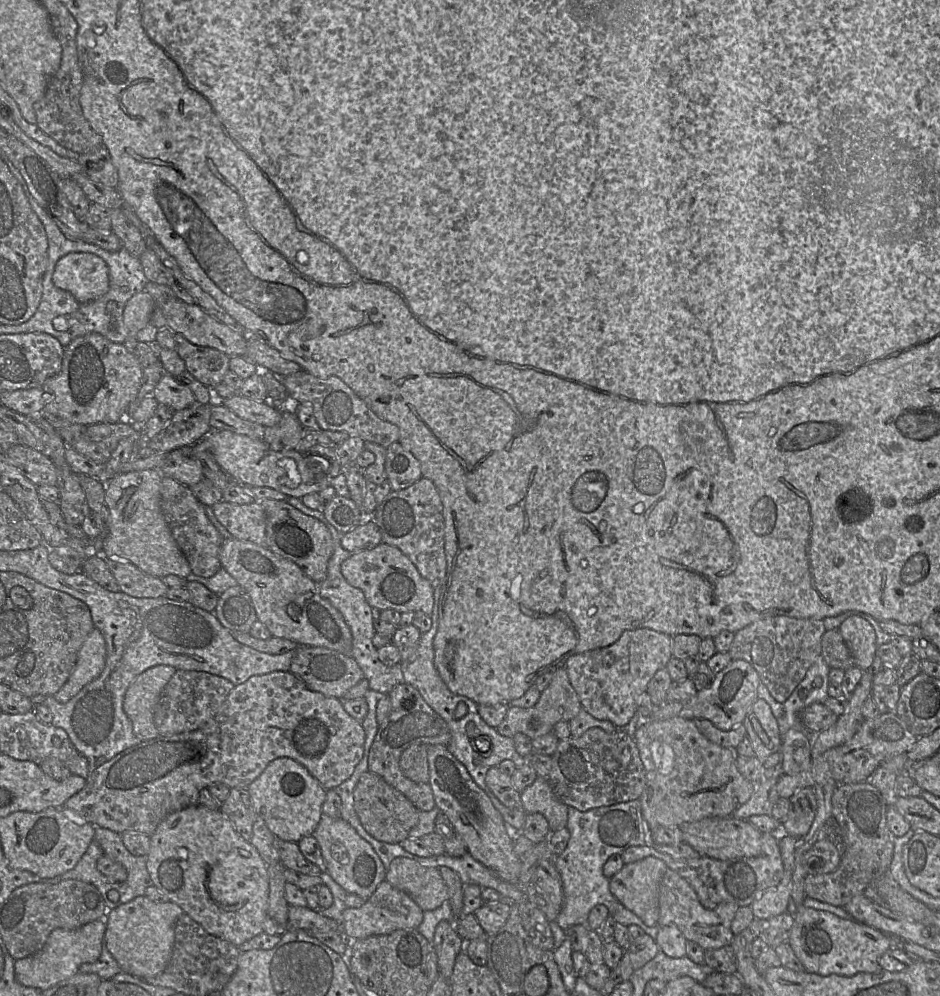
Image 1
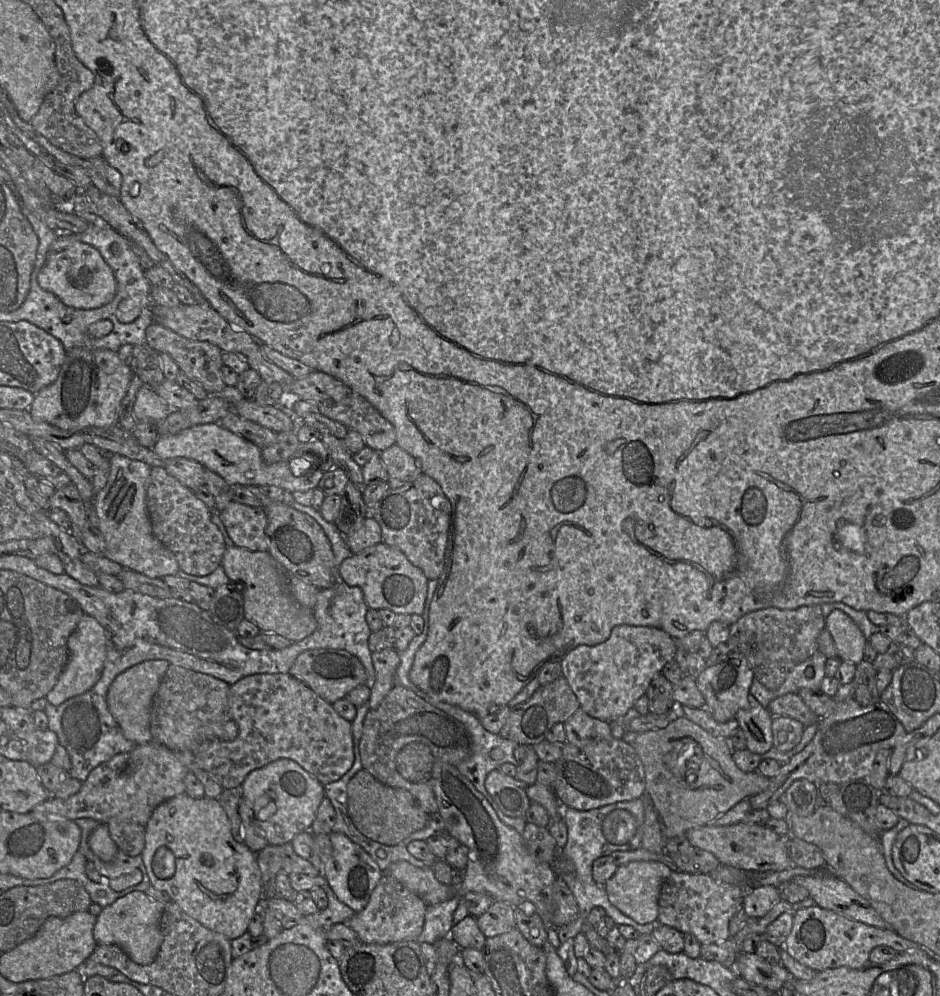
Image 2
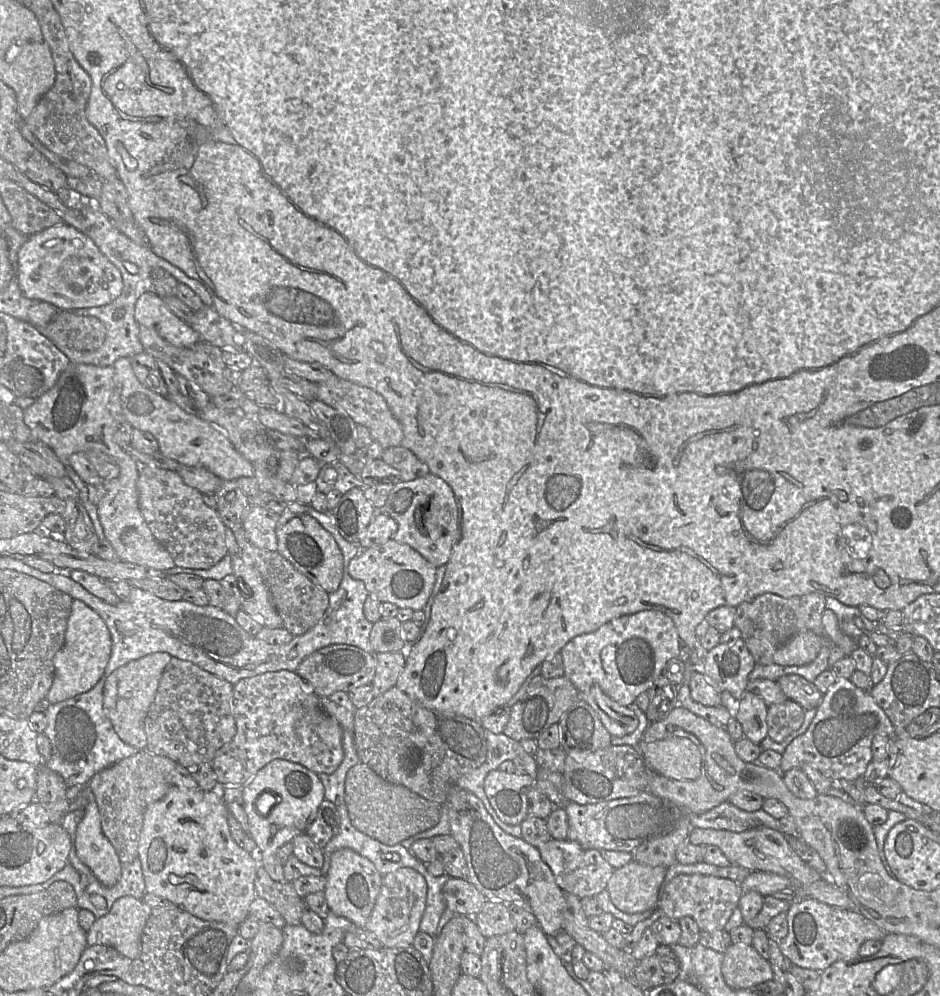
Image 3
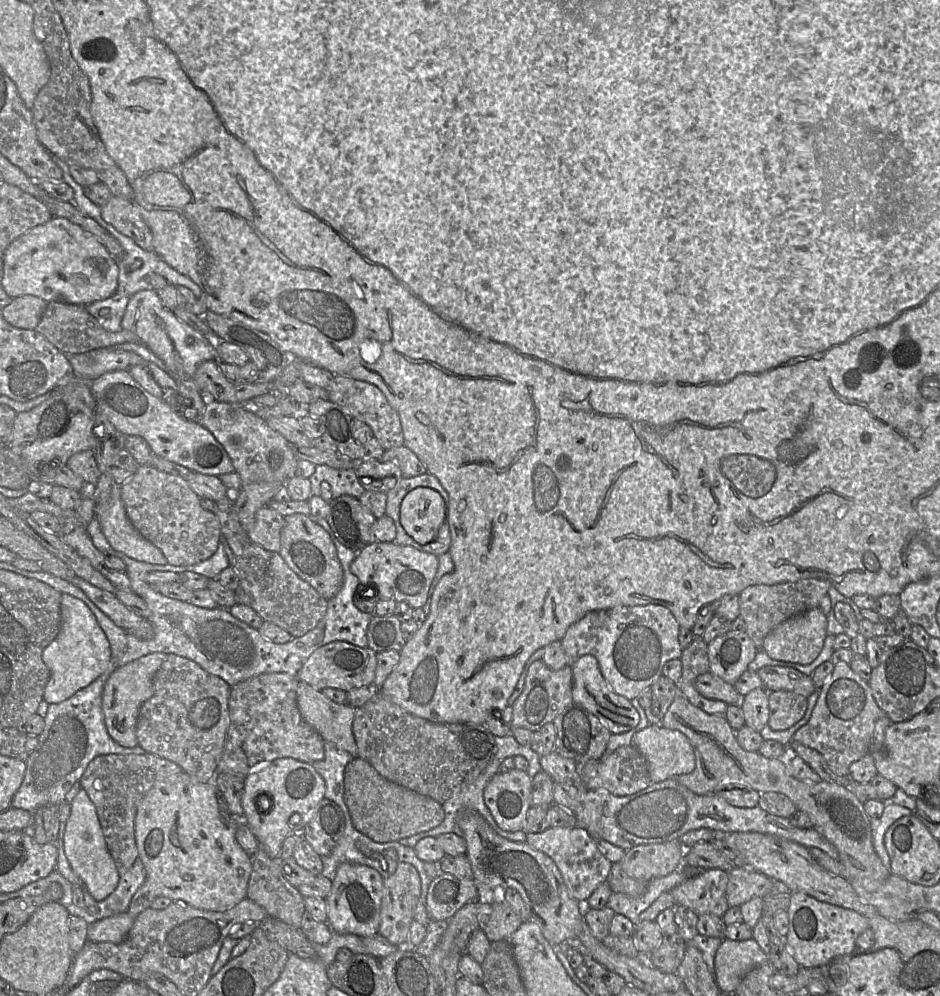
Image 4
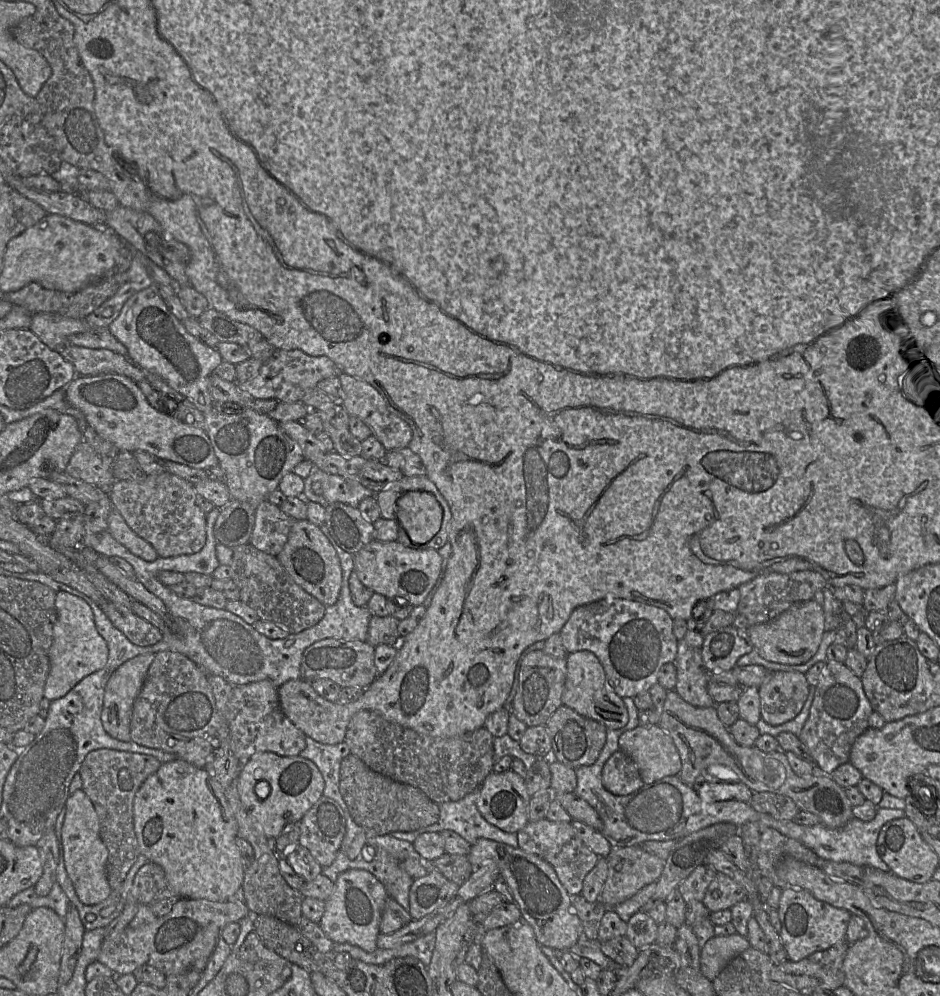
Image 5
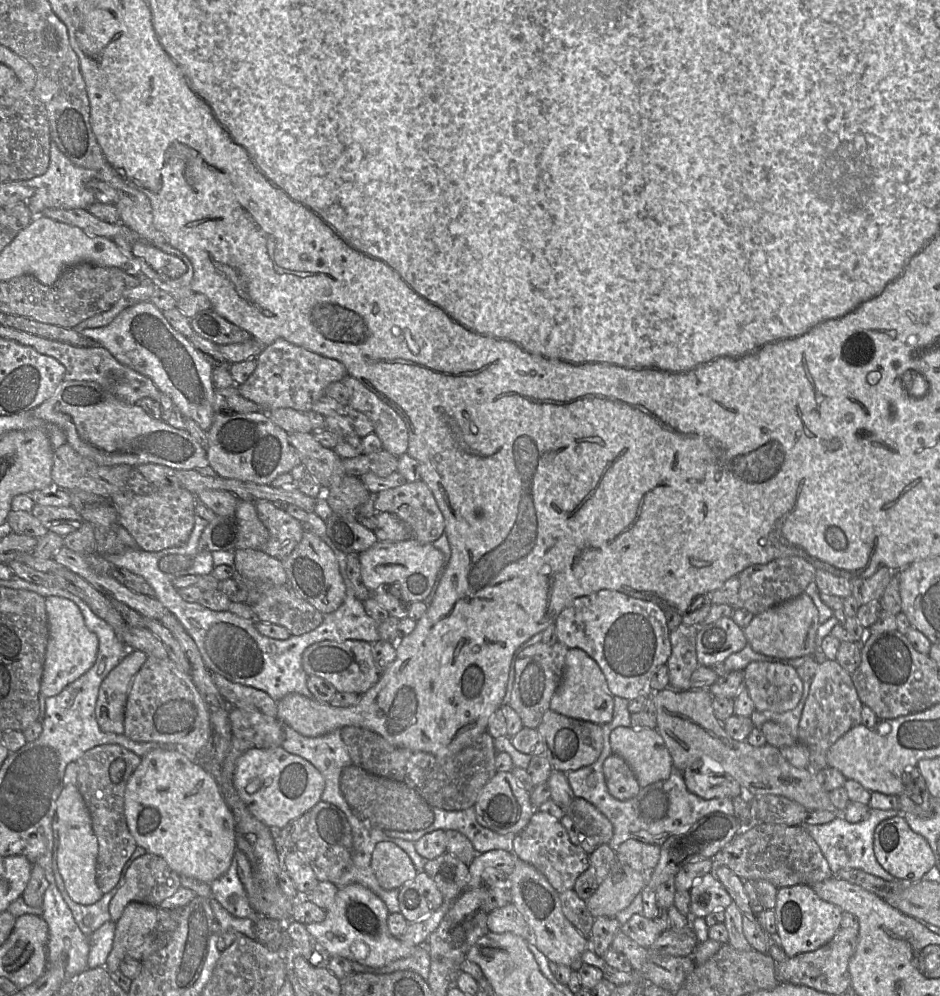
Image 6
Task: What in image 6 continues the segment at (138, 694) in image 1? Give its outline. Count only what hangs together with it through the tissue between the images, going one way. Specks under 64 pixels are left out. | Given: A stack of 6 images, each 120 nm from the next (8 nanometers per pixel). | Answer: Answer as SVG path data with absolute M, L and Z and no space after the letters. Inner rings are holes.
M131 651L105 678L99 689L96 718L105 732L124 734L125 709L133 680L148 655Z

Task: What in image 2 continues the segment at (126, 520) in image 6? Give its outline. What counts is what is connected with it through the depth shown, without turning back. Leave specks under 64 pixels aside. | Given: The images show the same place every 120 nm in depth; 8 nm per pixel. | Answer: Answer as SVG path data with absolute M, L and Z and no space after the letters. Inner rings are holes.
M151 467L146 486L146 505L153 534L175 555L181 571L206 576L220 566L227 546L222 533L212 522L211 510L164 467Z

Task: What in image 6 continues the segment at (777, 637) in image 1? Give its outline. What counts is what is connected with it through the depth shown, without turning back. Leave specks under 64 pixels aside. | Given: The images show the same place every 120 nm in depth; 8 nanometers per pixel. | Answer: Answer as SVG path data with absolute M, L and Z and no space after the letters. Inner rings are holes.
M798 556L778 558L765 564L754 564L748 566L738 574L740 588L738 591L737 605L733 607L744 608L753 615L764 612L771 607L804 593L809 583L815 581L816 570L817 569L815 569L811 563Z

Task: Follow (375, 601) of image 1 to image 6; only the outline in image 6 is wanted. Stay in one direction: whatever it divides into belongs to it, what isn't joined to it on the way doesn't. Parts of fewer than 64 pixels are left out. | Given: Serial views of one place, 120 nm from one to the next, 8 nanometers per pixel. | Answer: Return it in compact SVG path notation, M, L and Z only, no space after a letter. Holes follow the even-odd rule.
M414 538L404 541L378 541L368 550L359 554L361 574L365 586L375 591L381 585L399 588L402 599L408 602L423 601L430 594L437 575L445 568L445 557L432 543L422 543Z

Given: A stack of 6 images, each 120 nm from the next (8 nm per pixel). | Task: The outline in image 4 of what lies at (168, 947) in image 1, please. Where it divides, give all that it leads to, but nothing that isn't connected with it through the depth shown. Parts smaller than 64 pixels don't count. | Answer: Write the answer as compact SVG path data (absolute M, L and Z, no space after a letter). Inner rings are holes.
M127 912L98 920L88 925L87 942L122 943L134 924Z

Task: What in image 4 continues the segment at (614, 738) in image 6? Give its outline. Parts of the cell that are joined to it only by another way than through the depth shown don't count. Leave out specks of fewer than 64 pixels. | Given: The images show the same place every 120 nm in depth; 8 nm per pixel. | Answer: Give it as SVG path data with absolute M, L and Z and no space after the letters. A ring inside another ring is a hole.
M650 724L633 736L631 745L646 759L652 783L669 777L688 777L695 771L693 747L678 730Z

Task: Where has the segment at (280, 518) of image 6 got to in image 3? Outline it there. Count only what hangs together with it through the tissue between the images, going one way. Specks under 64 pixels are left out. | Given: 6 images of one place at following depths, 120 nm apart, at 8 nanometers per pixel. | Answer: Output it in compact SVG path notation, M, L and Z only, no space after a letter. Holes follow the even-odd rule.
M260 506L248 507L243 522L247 539L256 547L277 551L276 525L279 515Z

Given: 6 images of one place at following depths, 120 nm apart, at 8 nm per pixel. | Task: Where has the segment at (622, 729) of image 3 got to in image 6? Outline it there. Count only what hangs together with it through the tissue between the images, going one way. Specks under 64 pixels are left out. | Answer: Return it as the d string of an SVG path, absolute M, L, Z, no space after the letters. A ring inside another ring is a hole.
M568 649L562 681L551 699L550 710L567 717L600 725L612 720L614 697L608 688L606 678L595 660L582 649Z

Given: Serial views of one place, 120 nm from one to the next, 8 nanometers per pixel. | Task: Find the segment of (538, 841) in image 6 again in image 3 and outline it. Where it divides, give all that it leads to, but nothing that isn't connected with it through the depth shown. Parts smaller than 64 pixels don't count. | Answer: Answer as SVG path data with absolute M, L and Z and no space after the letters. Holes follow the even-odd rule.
M551 838L537 848L563 892L574 894L580 899L595 897L606 889L607 882L614 871L599 850L583 849L578 842L573 840Z

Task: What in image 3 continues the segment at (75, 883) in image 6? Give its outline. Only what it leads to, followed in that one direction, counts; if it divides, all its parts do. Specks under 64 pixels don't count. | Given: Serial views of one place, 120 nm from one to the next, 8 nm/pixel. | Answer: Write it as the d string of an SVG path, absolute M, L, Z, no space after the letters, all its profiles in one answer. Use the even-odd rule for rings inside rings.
M87 785L81 787L85 807L75 835L76 853L98 881L104 887L111 888L121 877L122 863L102 831L100 813L92 790Z

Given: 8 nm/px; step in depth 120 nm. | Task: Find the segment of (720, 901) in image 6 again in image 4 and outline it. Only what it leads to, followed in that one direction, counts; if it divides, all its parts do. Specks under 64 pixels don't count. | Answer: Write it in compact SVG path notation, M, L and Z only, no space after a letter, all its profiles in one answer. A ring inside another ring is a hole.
M734 867L728 871L726 898L729 907L740 906L754 897L765 897L773 887L774 879L744 867Z

